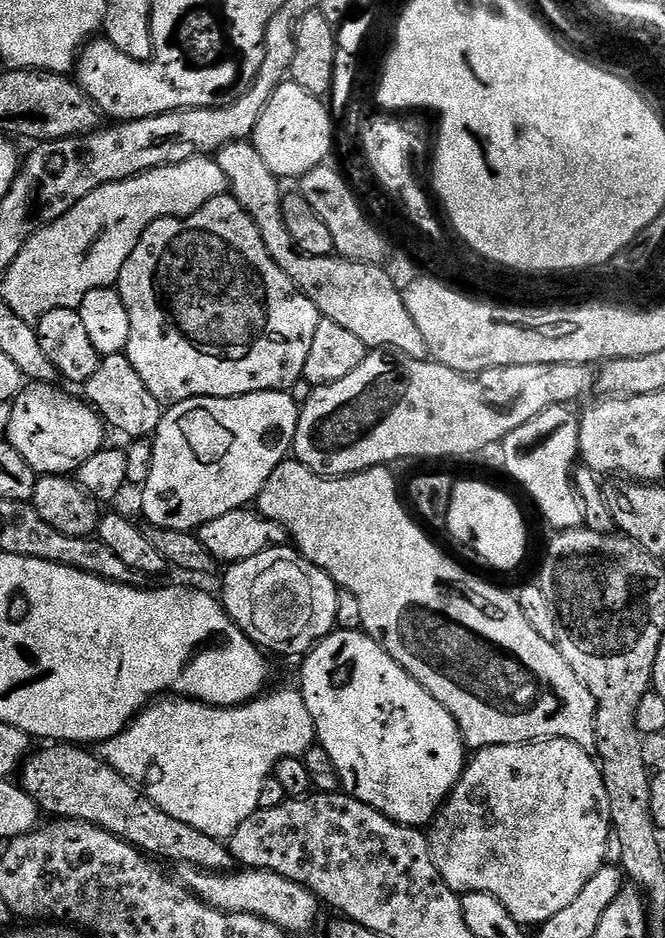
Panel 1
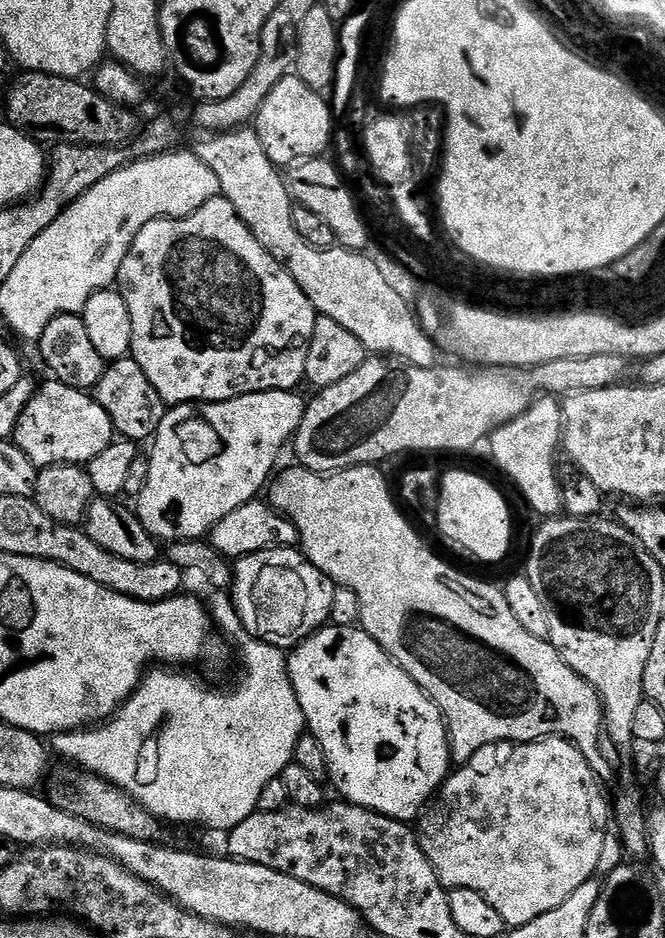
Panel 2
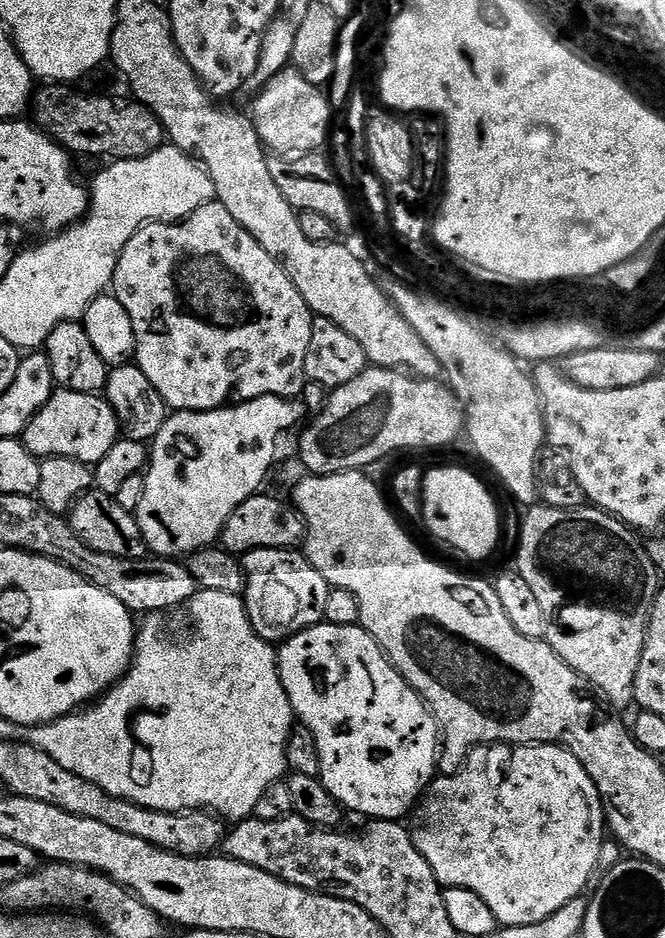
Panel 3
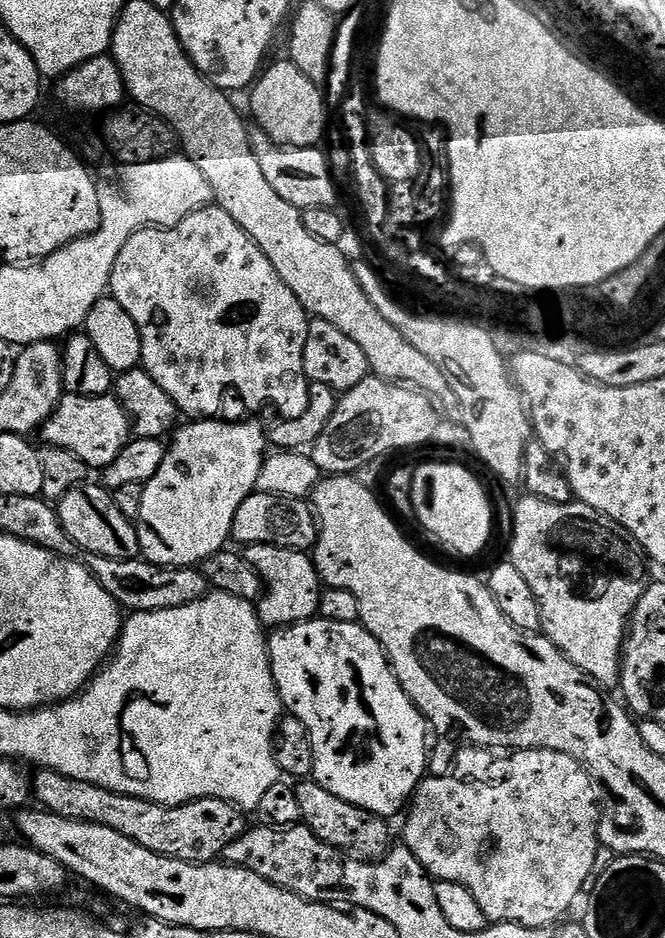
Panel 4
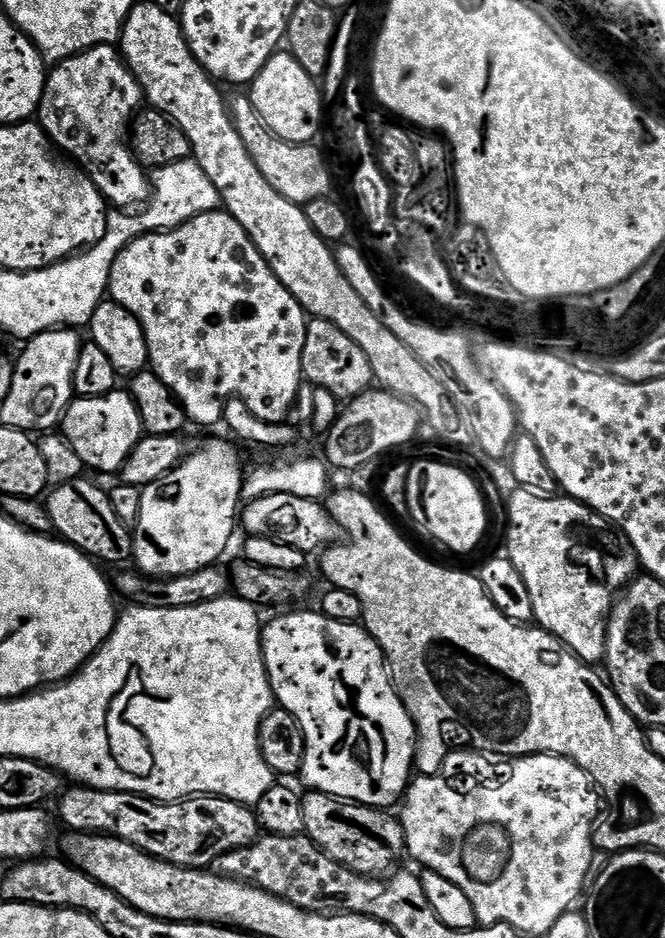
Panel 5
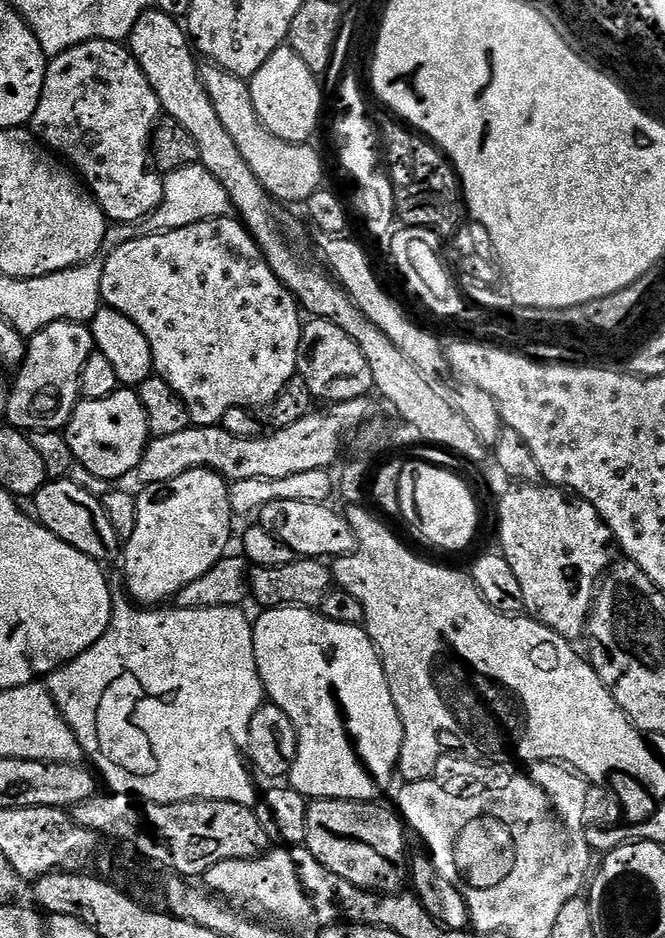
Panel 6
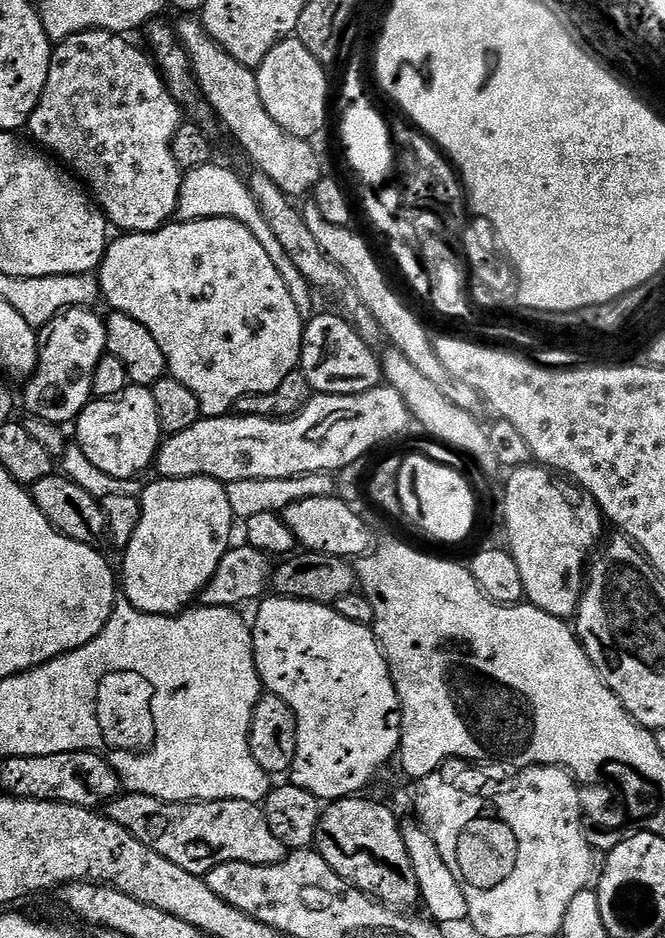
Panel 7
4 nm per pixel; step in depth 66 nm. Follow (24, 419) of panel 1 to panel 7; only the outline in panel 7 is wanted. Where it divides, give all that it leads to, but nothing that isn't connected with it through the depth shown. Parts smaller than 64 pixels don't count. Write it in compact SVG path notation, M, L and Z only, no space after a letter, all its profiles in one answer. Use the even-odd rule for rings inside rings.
M129 386L118 396L113 396L111 400L93 399L74 421L76 428L75 447L102 474L121 482L127 482L135 472L144 472L153 465L156 451L160 449L162 443L162 433L160 423L154 406L154 398L151 391L144 386Z

